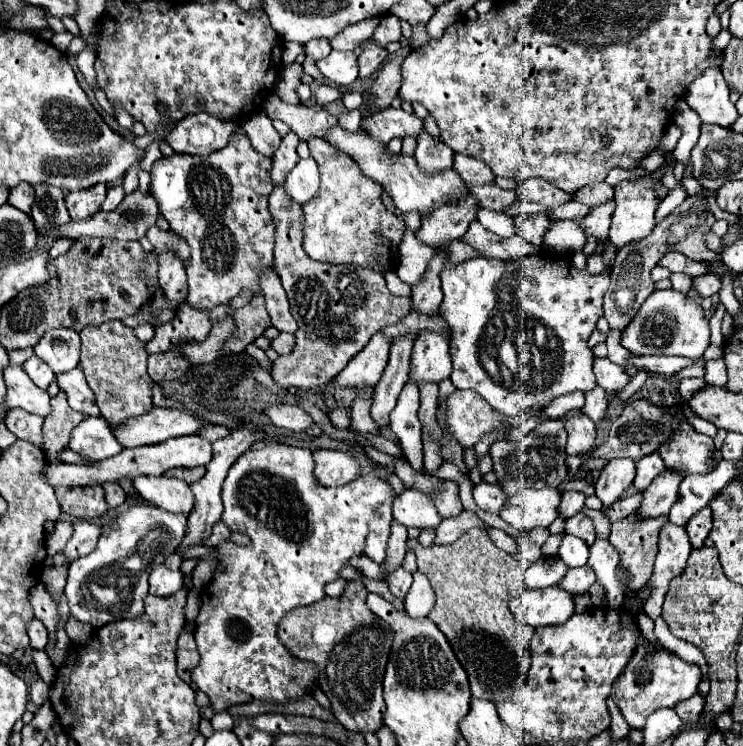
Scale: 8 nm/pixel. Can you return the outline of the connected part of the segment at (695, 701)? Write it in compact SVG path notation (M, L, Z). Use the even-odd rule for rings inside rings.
M695 694L695 696L691 696L689 700L683 700L683 702L679 702L677 706L675 706L675 710L679 712L679 718L685 722L685 724L695 724L697 720L699 720L699 716L701 716L701 712L703 712L703 704L705 704L705 700L699 696L699 694Z

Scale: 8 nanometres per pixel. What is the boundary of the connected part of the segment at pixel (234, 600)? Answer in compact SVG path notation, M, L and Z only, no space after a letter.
M269 444L269 446L261 448L261 450L259 448L253 448L253 450L245 452L231 466L231 470L229 470L229 474L227 474L227 478L223 482L221 498L223 498L221 522L225 522L231 532L243 532L243 534L247 534L251 538L251 544L249 546L235 546L233 542L227 540L227 542L223 542L219 546L219 550L221 550L221 572L213 576L213 580L207 586L207 592L203 592L201 610L199 610L199 616L197 616L197 622L195 622L195 626L197 626L195 628L195 642L197 642L201 660L199 660L197 668L191 672L191 680L197 684L197 688L201 692L207 694L209 706L213 708L215 714L225 712L231 706L249 704L251 700L263 700L263 702L275 702L275 704L291 704L291 702L297 702L299 698L303 698L309 692L317 690L317 676L319 676L319 672L315 670L317 666L313 662L301 662L301 660L293 658L283 648L283 644L279 644L279 638L277 638L279 620L283 618L285 612L289 612L293 608L319 602L325 596L325 590L323 590L325 584L331 582L331 580L337 580L337 570L341 570L347 564L349 558L361 554L363 544L365 544L365 536L367 536L367 522L373 516L375 508L381 502L385 502L387 498L391 498L391 486L387 484L387 480L383 480L379 476L373 476L373 474L367 474L367 476L359 476L351 484L345 484L345 486L339 486L339 488L323 488L321 484L317 484L317 480L313 476L313 456L311 456L311 450L307 450L307 448L295 448L295 446L287 446L287 444Z

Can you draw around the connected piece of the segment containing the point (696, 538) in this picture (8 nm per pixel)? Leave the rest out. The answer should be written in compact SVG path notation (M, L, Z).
M705 506L703 510L699 510L689 522L687 522L687 534L691 538L693 548L703 548L705 540L711 532L711 522L713 522L713 512L709 506Z

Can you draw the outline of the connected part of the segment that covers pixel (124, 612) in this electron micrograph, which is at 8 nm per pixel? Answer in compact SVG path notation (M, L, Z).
M131 506L115 516L105 524L97 548L69 566L65 594L71 614L93 628L141 616L149 590L149 574L157 564L165 562L165 554L175 552L185 536L185 528L187 516L163 512L155 506Z

